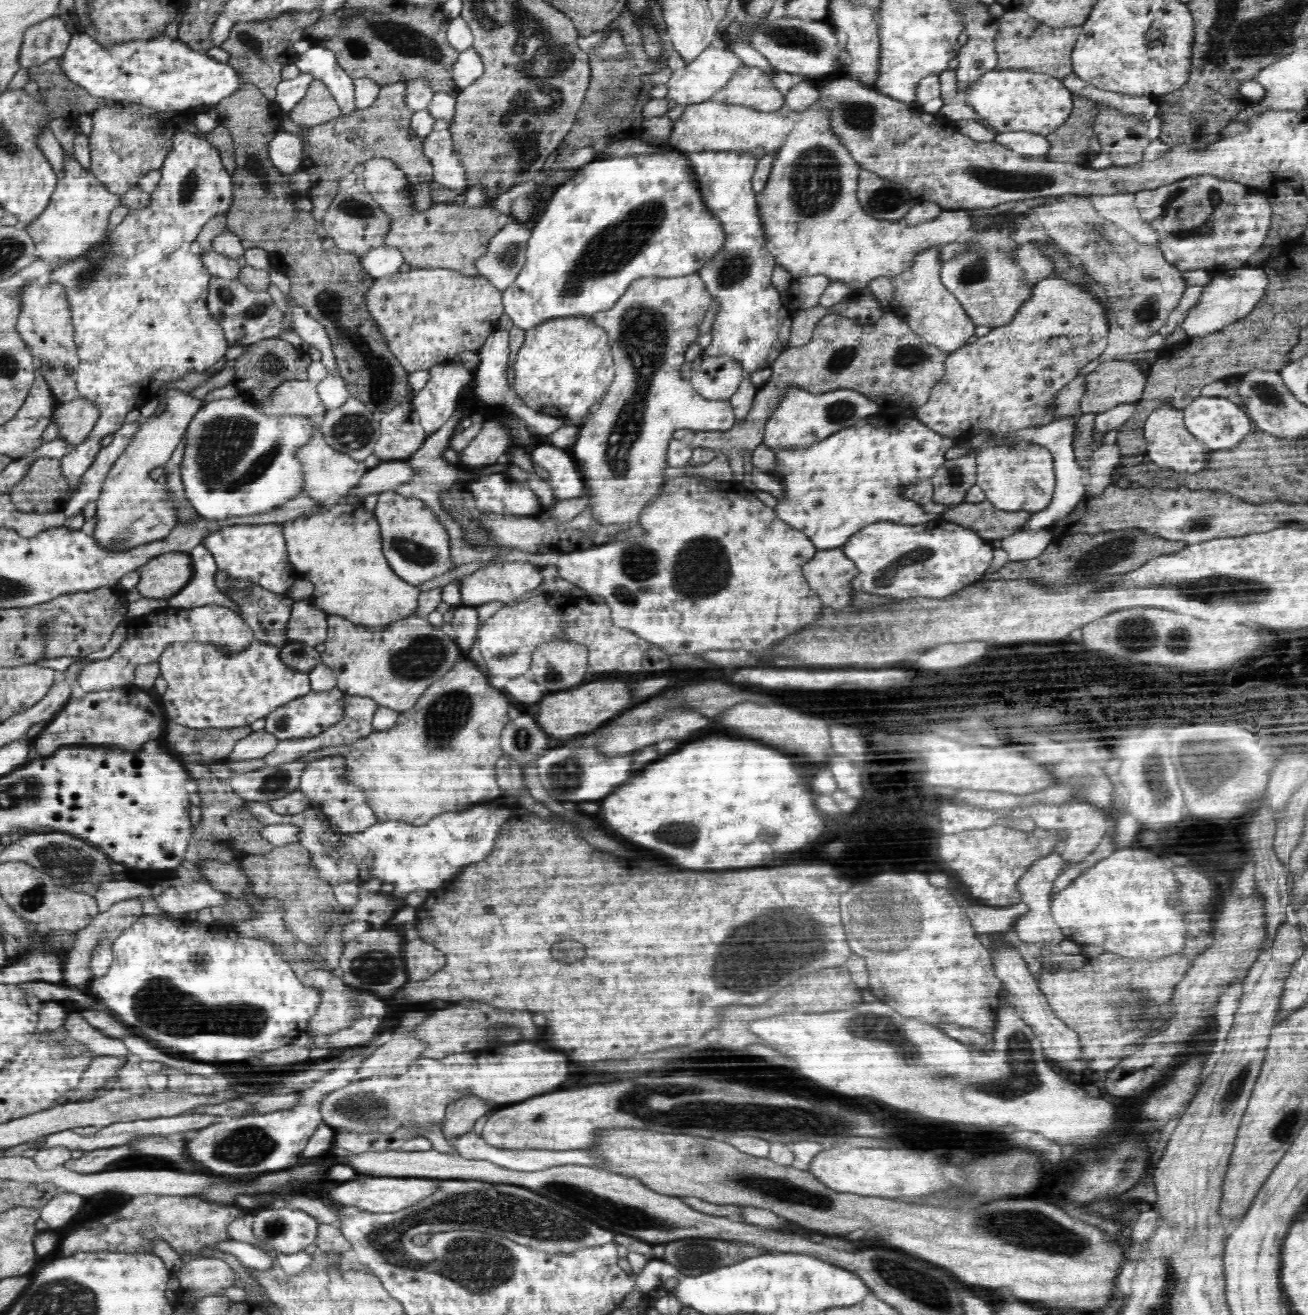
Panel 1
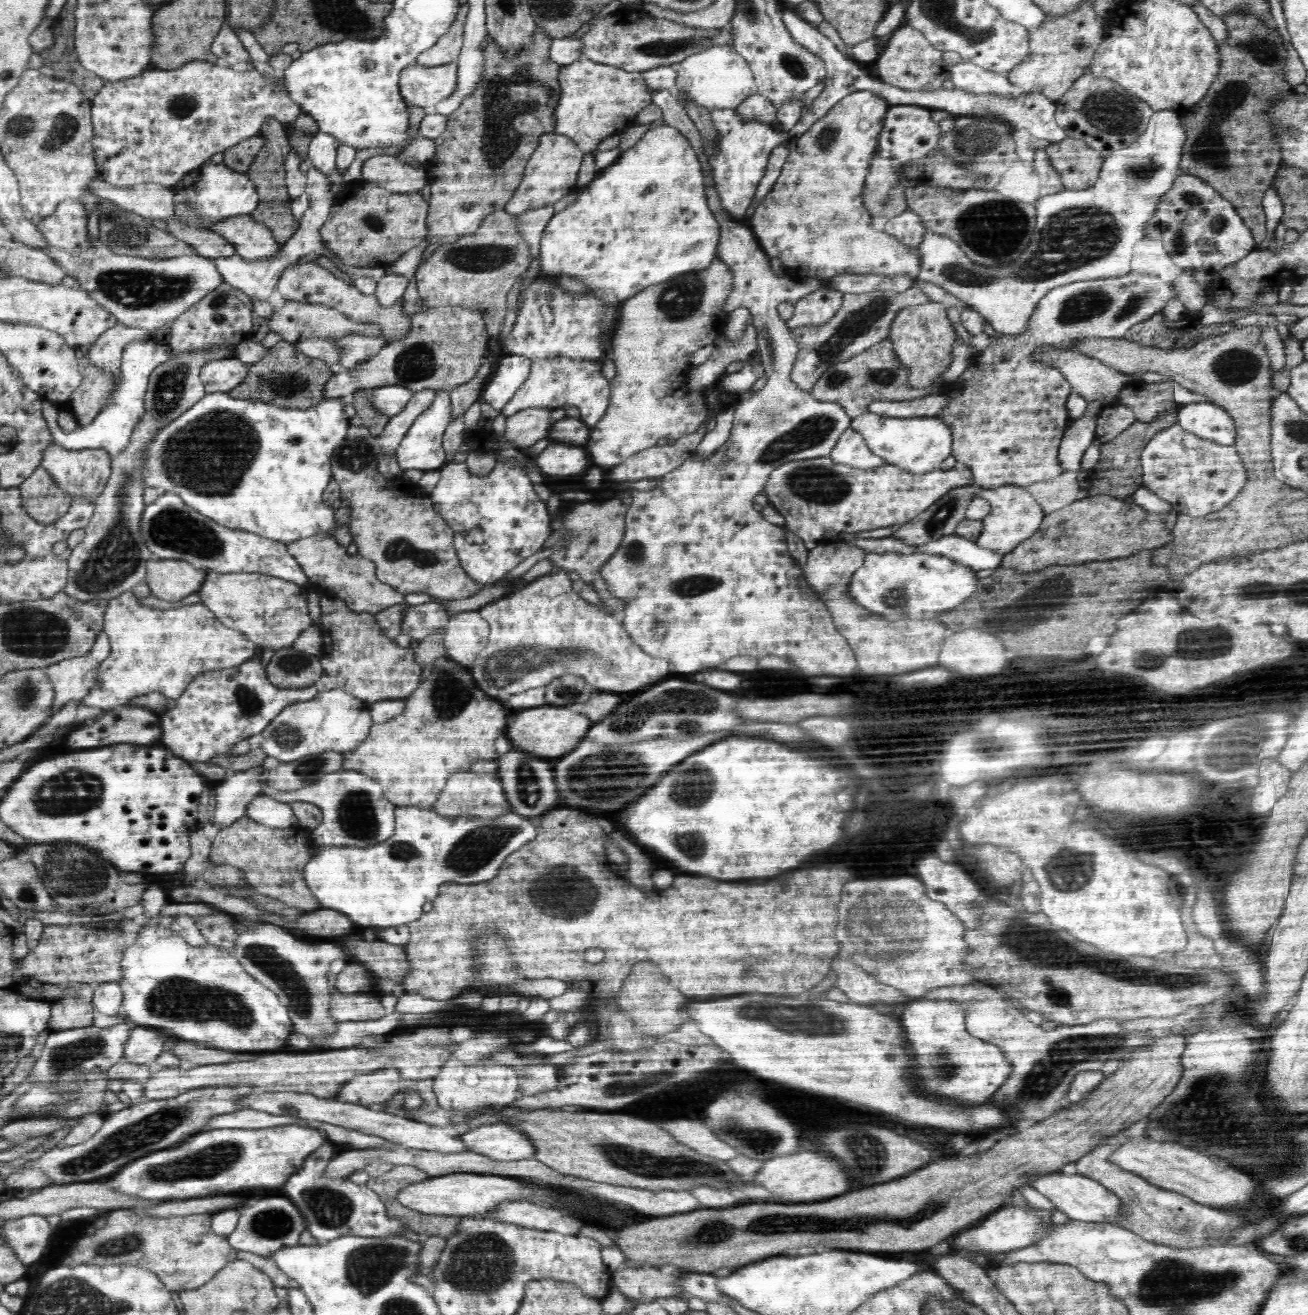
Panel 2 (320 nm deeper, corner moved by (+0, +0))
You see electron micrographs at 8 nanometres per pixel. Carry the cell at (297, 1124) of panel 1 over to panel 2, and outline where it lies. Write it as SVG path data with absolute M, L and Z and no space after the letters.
M302 1126L200 1131L178 1148L152 1152L124 1166L124 1170L110 1180L110 1188L126 1196L148 1200L186 1200L240 1188L282 1186L324 1142L326 1138L318 1130Z

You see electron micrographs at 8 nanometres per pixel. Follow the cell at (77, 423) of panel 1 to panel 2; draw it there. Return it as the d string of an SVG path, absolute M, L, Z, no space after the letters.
M88 355L80 358L78 364L83 379L66 405L70 407L78 424L84 426L90 424L100 414L100 410L106 408L116 381L112 373L92 365Z

